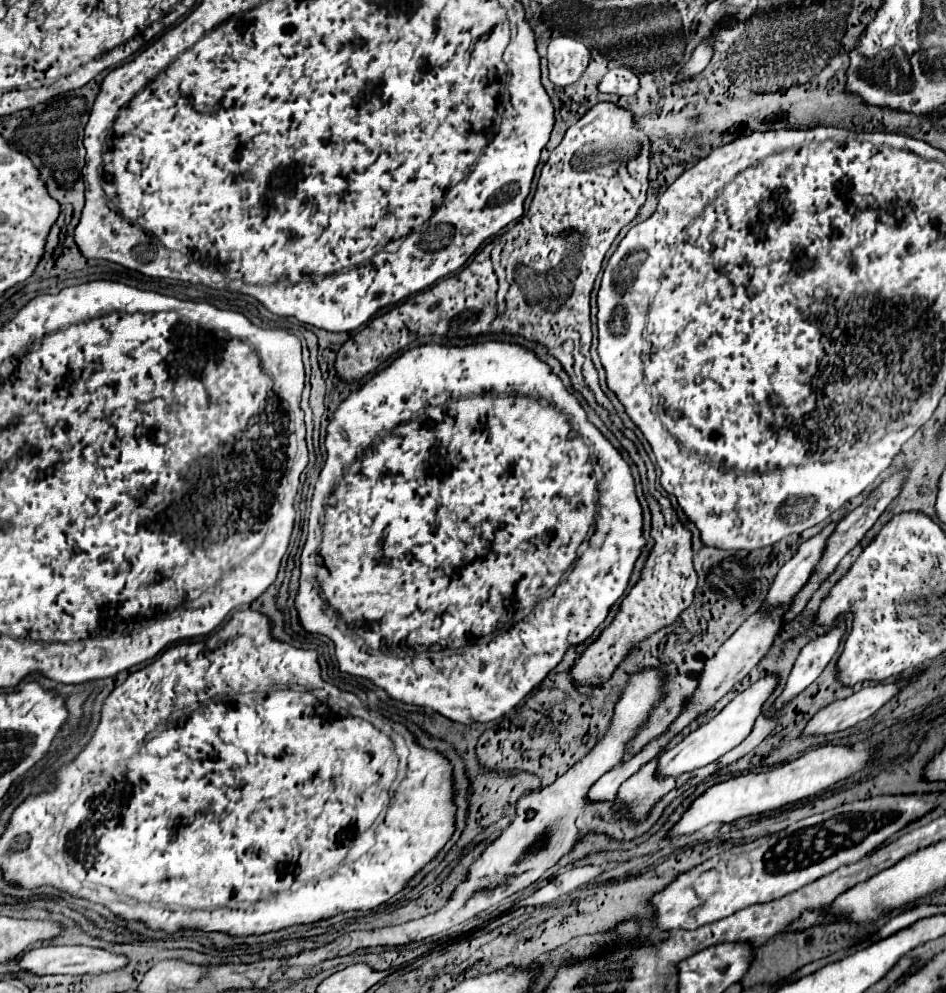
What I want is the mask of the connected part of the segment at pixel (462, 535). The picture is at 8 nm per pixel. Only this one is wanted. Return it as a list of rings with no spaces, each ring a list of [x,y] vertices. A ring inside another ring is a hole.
[[[487,340],[471,346],[437,342],[411,346],[337,406],[327,426],[325,448],[327,460],[314,486],[307,539],[300,556],[301,576],[295,598],[299,622],[307,632],[325,634],[333,640],[341,672],[369,680],[397,702],[431,708],[459,724],[501,719],[513,710],[513,704],[523,704],[529,692],[563,660],[567,650],[583,644],[603,624],[609,608],[623,596],[633,566],[647,544],[643,538],[643,510],[635,496],[629,464],[587,420],[579,400],[563,386],[561,378],[555,376],[531,348],[519,344]],[[591,528],[595,528],[595,532],[589,540],[589,550],[577,558],[577,548]],[[318,554],[321,562],[315,564],[314,574],[311,560]],[[343,626],[363,638],[363,642],[357,642]]]

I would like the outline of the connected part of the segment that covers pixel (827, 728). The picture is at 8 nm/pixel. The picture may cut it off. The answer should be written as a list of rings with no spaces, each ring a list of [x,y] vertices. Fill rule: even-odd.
[[[907,680],[895,684],[879,684],[861,688],[845,700],[837,700],[823,710],[819,710],[813,720],[805,726],[803,734],[831,734],[851,728],[869,716],[873,716],[881,706],[885,706],[893,696],[897,696],[907,686]]]

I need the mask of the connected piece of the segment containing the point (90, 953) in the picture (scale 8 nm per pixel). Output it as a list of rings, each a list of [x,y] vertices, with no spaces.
[[[43,946],[27,952],[19,966],[33,974],[99,974],[123,968],[125,956],[93,946]]]

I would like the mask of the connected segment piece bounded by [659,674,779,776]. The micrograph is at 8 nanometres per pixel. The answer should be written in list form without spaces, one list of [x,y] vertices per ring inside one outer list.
[[[765,674],[755,684],[751,684],[745,692],[737,694],[713,720],[709,720],[707,724],[699,726],[681,744],[677,744],[675,748],[671,748],[665,754],[661,754],[659,774],[661,776],[679,776],[683,772],[691,772],[695,768],[703,768],[703,766],[719,760],[723,754],[727,754],[737,744],[741,744],[745,740],[745,736],[751,734],[751,728],[753,728],[757,716],[761,714],[763,704],[769,700],[773,690],[777,688],[777,682],[779,682],[777,674]]]

